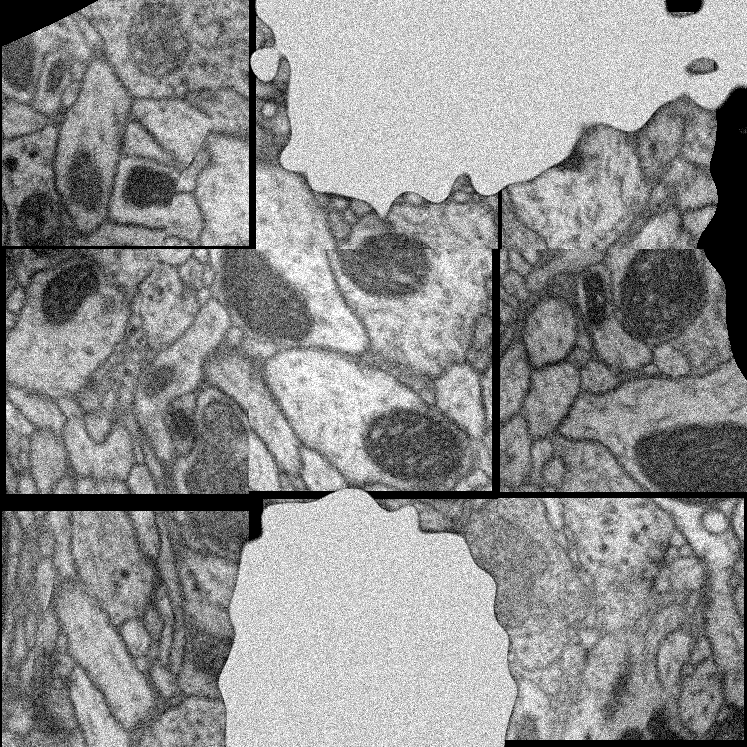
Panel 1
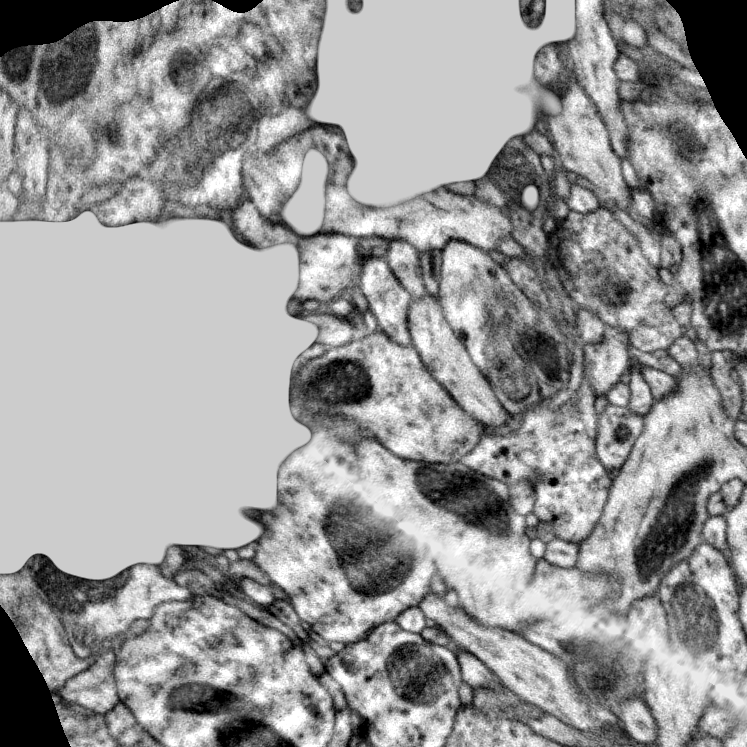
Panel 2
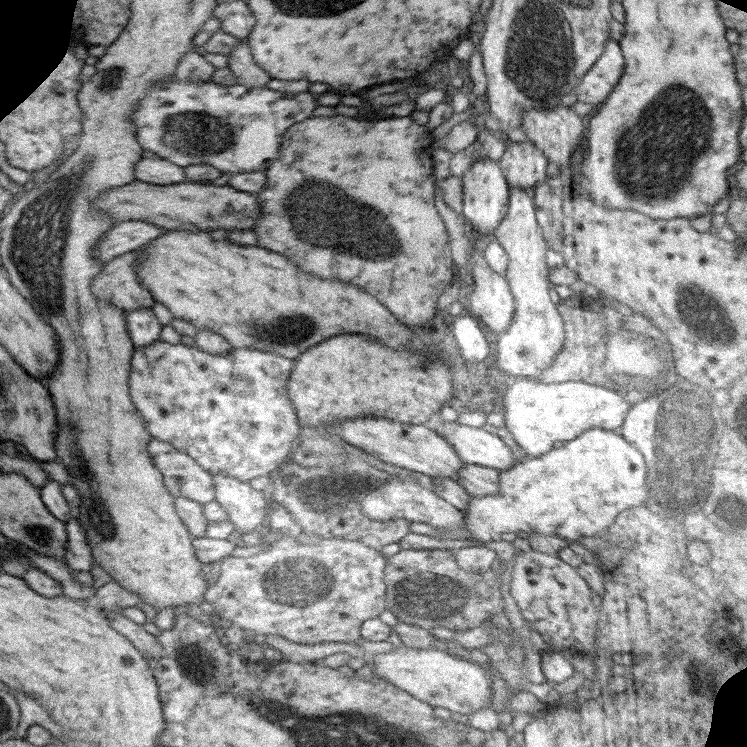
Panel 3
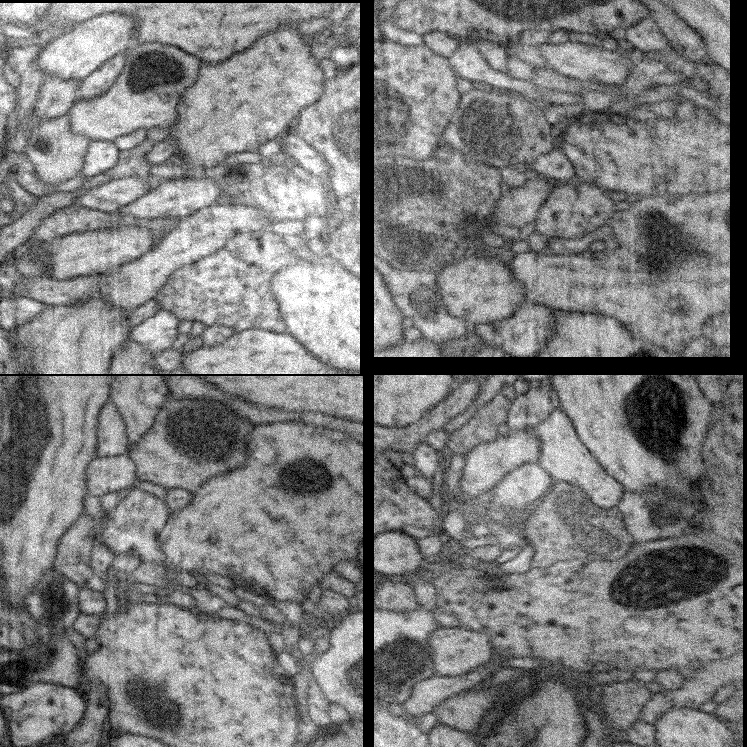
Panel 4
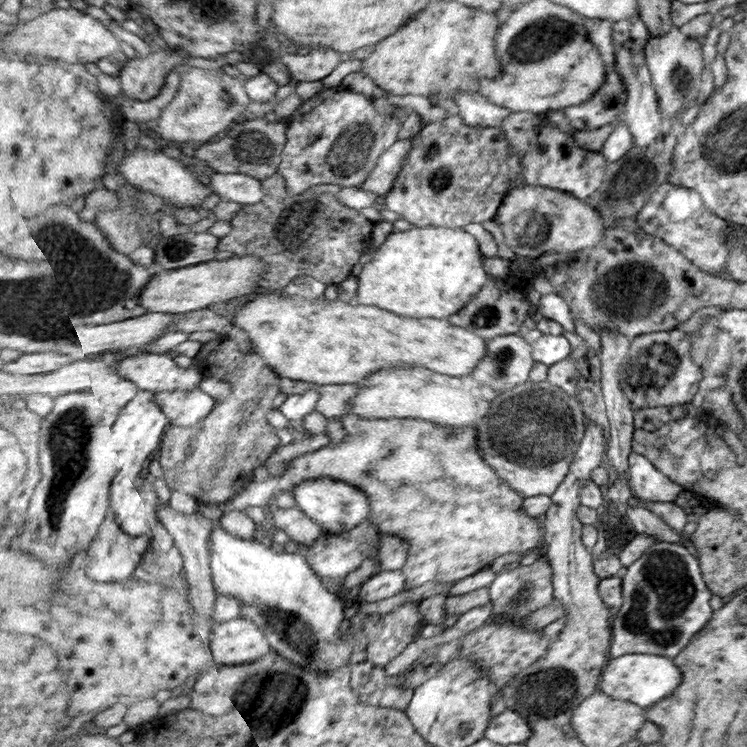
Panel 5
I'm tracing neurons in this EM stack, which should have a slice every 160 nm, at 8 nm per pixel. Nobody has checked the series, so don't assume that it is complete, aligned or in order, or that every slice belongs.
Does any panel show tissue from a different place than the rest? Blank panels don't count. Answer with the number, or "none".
none

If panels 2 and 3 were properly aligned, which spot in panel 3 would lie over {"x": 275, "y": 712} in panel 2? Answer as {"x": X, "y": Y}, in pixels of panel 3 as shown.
{"x": 331, "y": 21}

